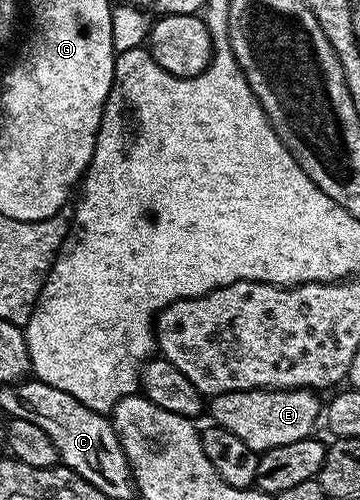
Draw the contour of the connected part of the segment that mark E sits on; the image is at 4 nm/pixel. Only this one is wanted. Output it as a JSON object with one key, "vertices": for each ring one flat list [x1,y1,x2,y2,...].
{"vertices":[[253,388,247,392,225,392,213,397,208,404,208,416,217,427,228,430,245,442,256,453,264,453,276,446,288,446,288,442,300,442,311,435,314,423,319,423,323,411,323,401,318,401,319,393,309,388]]}

